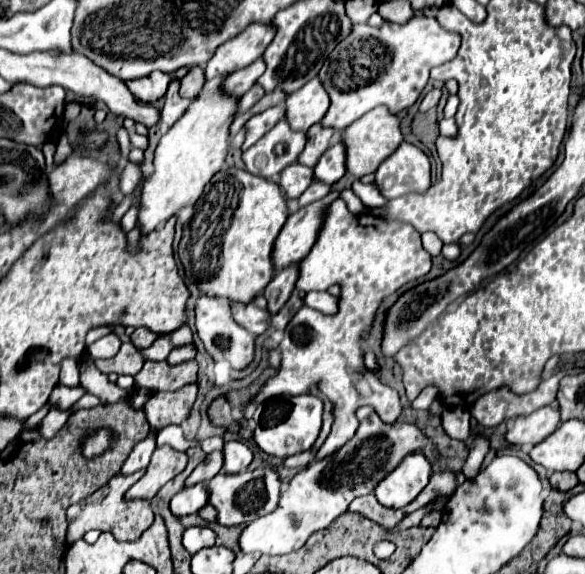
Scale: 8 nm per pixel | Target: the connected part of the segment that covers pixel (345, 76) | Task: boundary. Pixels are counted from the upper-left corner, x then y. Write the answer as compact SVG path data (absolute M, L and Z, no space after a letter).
M414 17L406 25L386 21L380 29L374 29L370 25L354 25L352 33L336 45L336 49L330 53L330 57L320 69L320 81L332 101L328 113L322 119L322 125L332 127L336 131L344 131L348 125L352 125L356 119L360 119L364 113L378 105L388 107L390 113L400 113L412 107L428 83L430 69L454 59L458 49L460 35L446 31L434 17Z

